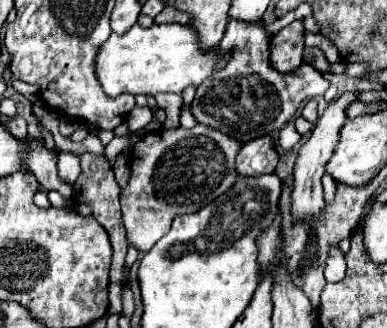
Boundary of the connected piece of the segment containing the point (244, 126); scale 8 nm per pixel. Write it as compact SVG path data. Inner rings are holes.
M263 20L229 22L219 48L227 52L233 50L233 56L225 68L215 72L211 78L203 80L203 84L197 88L191 112L197 118L197 122L221 130L223 134L243 144L259 136L271 134L273 130L281 130L293 118L301 100L323 96L331 86L323 78L323 74L317 72L311 64L301 64L297 70L289 74L271 70L269 34L265 30Z

